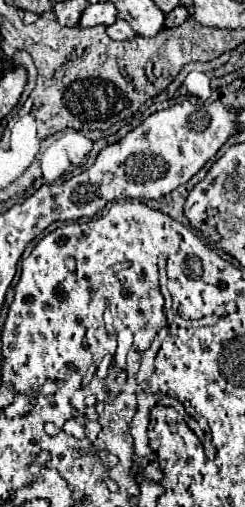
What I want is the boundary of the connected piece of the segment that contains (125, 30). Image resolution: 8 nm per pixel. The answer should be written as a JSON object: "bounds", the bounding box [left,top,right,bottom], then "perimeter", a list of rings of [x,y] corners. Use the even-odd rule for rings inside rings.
{"bounds":[106,20,136,40],"perimeter":[[[116,20],[112,26],[106,28],[106,34],[112,40],[130,40],[130,38],[136,36],[136,32],[132,30],[132,26],[126,20]]]}

